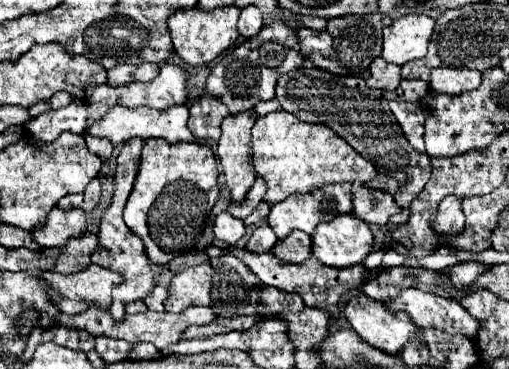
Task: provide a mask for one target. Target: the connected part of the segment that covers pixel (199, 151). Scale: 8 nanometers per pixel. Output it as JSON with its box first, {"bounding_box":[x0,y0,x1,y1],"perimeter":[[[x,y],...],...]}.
{"bounding_box":[124,139,218,265],"perimeter":[[[148,139],[124,209],[124,221],[144,241],[150,261],[166,265],[174,257],[198,249],[218,193],[218,167],[210,147],[200,143],[170,145],[164,139]]]}

